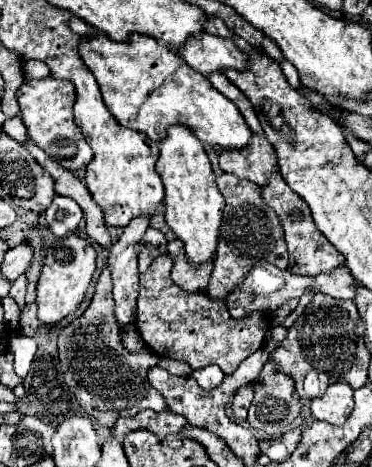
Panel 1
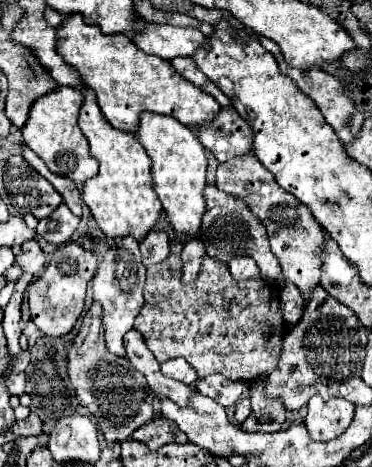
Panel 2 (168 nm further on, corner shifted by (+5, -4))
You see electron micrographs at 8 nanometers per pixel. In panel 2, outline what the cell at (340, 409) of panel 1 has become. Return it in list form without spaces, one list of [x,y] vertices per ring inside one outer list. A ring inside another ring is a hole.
[[[315,395],[309,399],[307,407],[309,411],[305,417],[305,427],[313,441],[337,439],[339,435],[345,433],[355,413],[355,405],[341,397],[323,401],[321,397]]]

